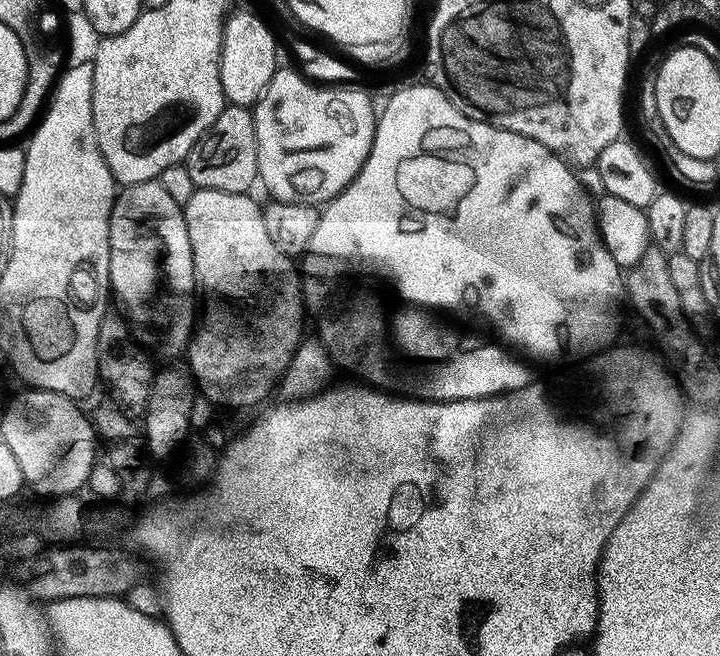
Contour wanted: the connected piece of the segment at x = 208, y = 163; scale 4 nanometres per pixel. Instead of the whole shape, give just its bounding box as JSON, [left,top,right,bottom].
[186,104,260,193]

